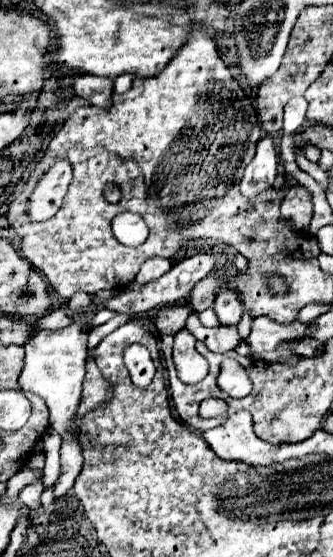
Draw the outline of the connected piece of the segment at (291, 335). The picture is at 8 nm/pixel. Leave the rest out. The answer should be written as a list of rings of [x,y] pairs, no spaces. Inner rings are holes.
[[[258,316],[258,318],[254,318],[252,332],[248,336],[248,346],[254,354],[254,358],[262,358],[264,354],[272,352],[280,342],[304,338],[308,328],[310,328],[310,324],[304,324],[300,320],[280,324],[266,316]]]

